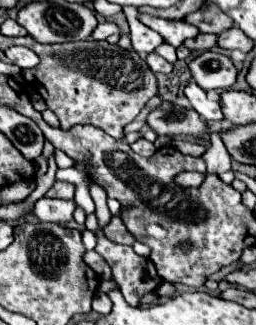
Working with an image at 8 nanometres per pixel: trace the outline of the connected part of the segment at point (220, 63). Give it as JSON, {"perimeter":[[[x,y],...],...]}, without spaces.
{"perimeter":[[[214,51],[200,53],[190,61],[190,73],[204,91],[228,89],[236,81],[236,67],[230,57]]]}

